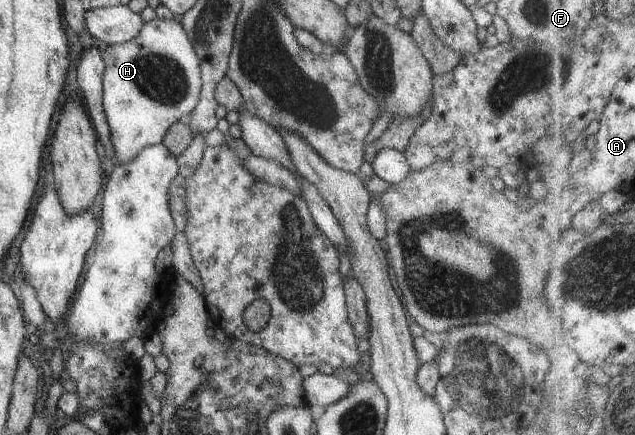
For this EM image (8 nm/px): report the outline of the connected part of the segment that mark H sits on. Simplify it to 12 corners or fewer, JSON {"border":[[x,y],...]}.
{"border":[[157,17],[102,46],[113,165],[194,109],[201,61]]}

